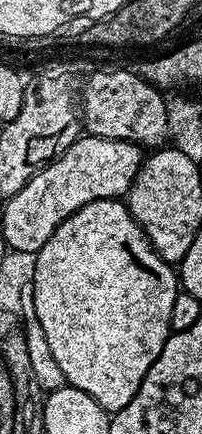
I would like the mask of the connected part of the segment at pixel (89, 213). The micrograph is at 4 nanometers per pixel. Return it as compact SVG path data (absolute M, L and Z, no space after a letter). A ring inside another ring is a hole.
M120 199L94 201L90 205L78 209L78 213L74 213L66 221L62 221L62 225L58 225L58 229L54 229L50 241L46 241L46 245L42 245L42 249L36 252L36 257L37 268L34 269L30 288L30 309L36 314L42 325L42 333L46 333L46 341L50 344L50 353L54 353L54 361L58 361L58 369L62 369L65 384L82 389L82 393L94 397L94 401L98 401L98 405L102 405L104 410L109 413L122 410L132 400L134 393L138 393L150 365L154 365L154 361L158 361L158 353L162 353L172 331L170 312L178 290L178 275L173 264L167 263L153 249L152 242L144 236L144 231L136 223L136 218L128 212L127 206Z

